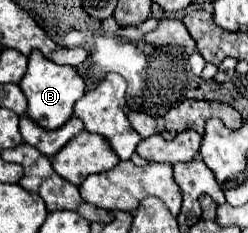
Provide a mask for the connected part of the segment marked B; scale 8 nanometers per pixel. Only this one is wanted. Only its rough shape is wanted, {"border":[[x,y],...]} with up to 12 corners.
{"border":[[28,56],[26,116],[46,130],[72,118],[86,92],[72,66]]}

